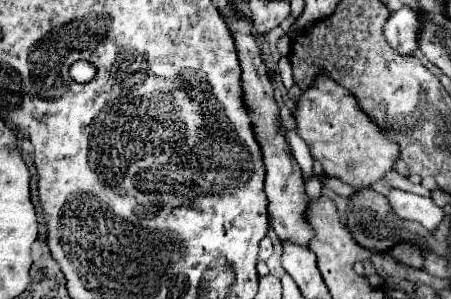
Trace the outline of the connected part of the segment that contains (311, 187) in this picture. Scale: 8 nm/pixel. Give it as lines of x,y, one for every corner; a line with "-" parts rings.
318,176
304,178
304,185
307,195
311,199
316,199
321,195
321,182

